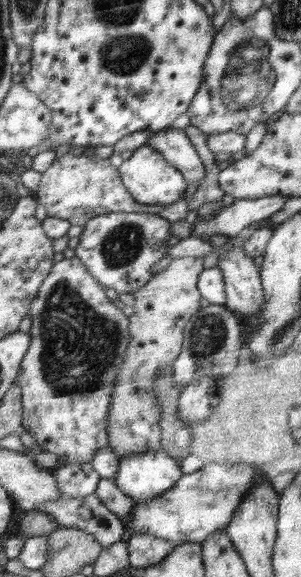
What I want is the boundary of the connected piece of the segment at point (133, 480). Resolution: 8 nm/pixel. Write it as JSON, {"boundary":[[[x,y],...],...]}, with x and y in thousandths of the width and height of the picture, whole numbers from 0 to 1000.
{"boundary":[[[518,782],[402,795],[375,835],[419,860],[482,870],[561,851],[608,825],[598,799]]]}

